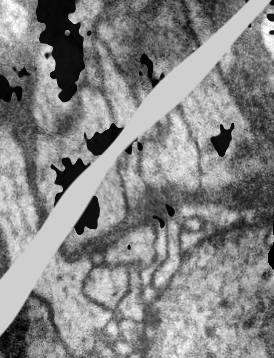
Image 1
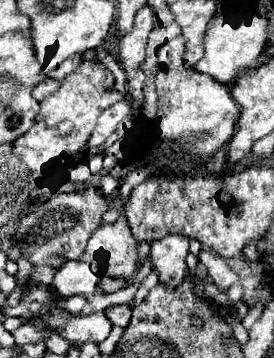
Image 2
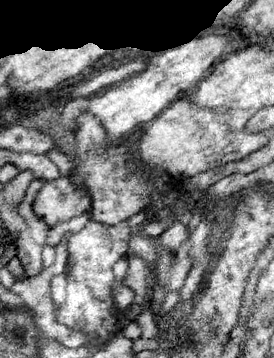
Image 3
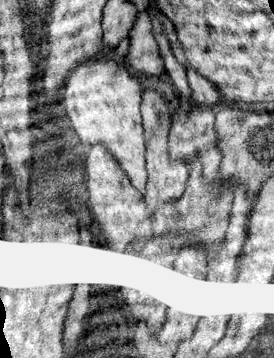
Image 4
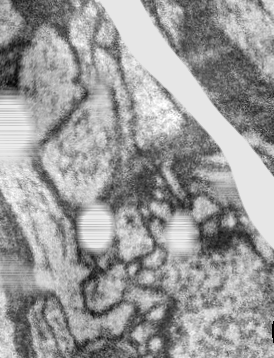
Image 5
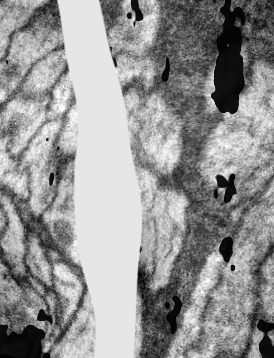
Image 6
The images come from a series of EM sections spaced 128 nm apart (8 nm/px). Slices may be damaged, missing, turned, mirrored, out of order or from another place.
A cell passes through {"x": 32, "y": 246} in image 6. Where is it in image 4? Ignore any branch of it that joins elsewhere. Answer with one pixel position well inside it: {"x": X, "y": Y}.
{"x": 141, "y": 57}

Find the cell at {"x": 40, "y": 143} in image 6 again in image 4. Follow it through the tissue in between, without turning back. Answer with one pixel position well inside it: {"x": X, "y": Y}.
{"x": 166, "y": 181}

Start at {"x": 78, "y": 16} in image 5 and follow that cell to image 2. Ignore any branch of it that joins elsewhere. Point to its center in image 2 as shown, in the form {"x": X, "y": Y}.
{"x": 193, "y": 15}

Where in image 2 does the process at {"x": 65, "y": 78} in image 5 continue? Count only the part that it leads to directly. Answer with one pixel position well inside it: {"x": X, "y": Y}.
{"x": 235, "y": 41}

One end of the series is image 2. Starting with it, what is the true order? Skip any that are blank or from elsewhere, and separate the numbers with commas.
2, 3, 5, 1, 4, 6

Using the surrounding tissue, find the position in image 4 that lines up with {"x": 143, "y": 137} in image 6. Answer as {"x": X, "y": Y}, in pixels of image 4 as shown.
{"x": 129, "y": 159}

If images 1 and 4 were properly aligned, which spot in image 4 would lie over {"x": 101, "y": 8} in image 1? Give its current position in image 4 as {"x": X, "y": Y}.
{"x": 156, "y": 335}

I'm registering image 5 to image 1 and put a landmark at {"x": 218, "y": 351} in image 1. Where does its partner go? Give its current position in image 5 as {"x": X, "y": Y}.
{"x": 238, "y": 351}

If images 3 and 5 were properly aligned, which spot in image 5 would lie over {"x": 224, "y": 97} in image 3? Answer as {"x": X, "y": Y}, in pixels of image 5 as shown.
{"x": 40, "y": 80}

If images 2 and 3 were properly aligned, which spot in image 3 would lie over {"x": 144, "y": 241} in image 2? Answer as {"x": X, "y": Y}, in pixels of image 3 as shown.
{"x": 107, "y": 201}

